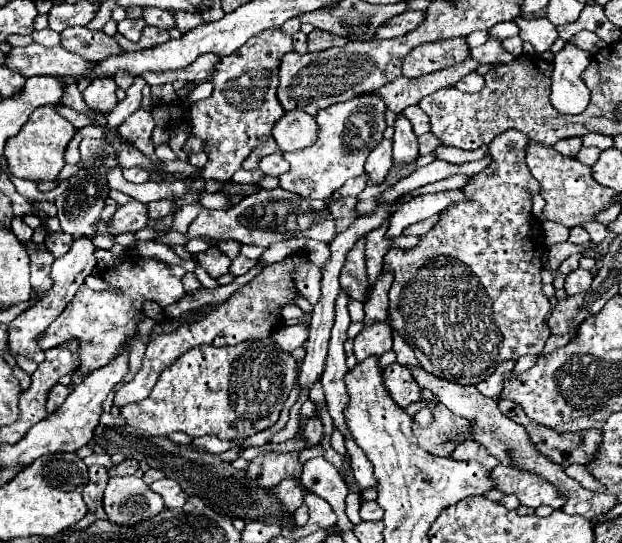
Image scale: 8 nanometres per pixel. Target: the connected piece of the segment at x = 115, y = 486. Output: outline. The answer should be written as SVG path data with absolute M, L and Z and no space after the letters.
M123 476L109 478L103 508L113 524L139 524L147 516L155 516L165 508L165 502L141 478Z

